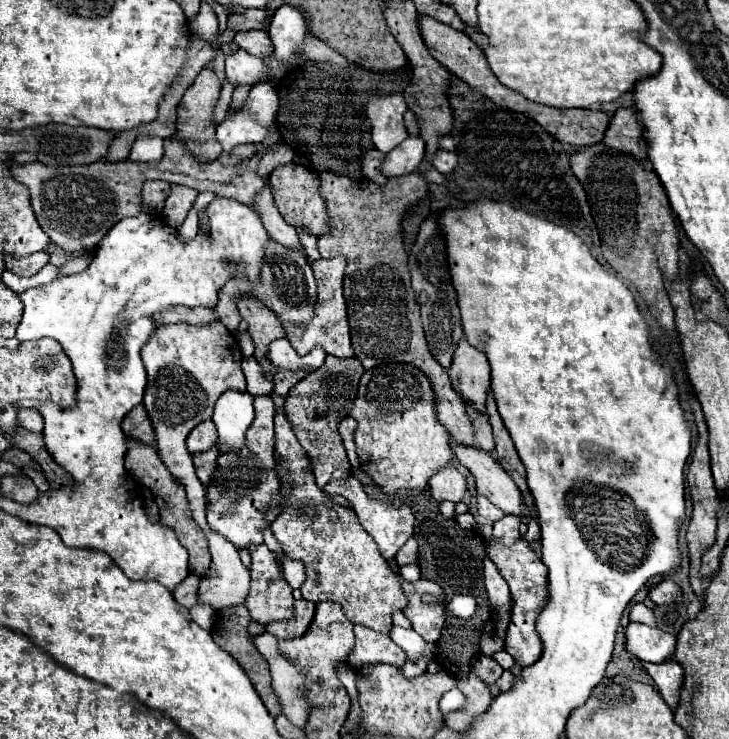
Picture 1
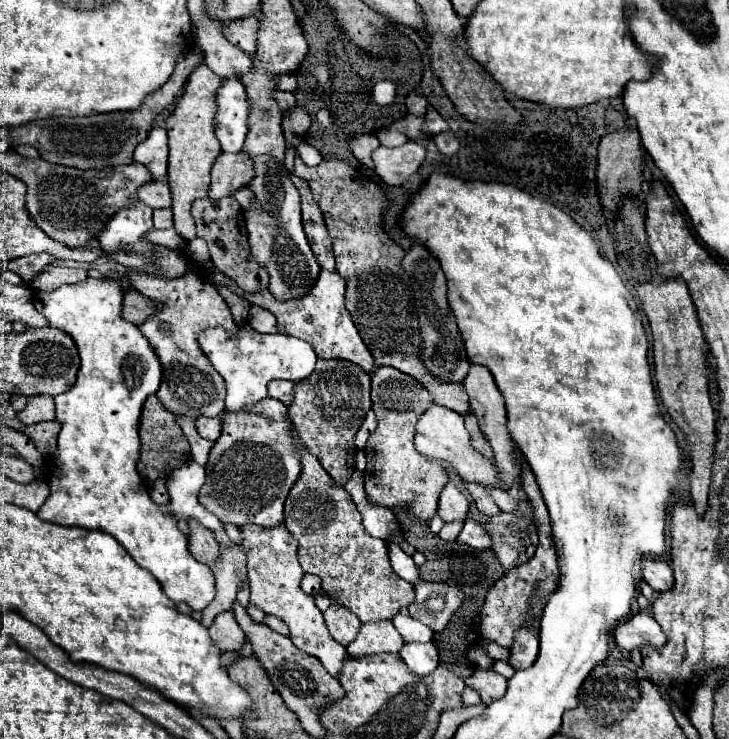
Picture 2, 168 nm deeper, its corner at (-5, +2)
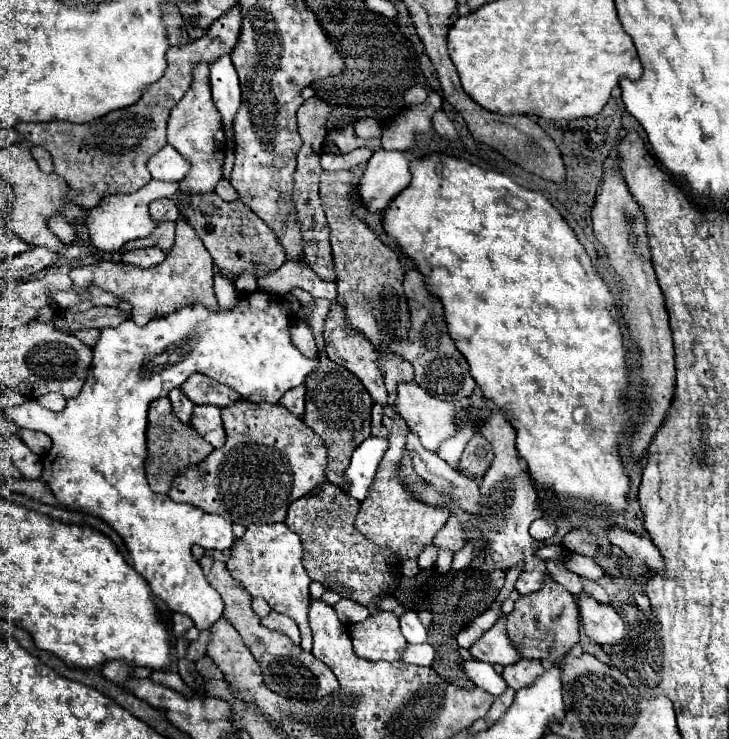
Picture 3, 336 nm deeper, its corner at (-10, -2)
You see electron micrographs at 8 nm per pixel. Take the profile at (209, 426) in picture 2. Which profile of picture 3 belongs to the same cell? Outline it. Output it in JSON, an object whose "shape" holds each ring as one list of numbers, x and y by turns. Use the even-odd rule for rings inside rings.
{"shape":[[196,405,192,413,192,427,214,447,222,447,226,441,220,409,214,405]]}

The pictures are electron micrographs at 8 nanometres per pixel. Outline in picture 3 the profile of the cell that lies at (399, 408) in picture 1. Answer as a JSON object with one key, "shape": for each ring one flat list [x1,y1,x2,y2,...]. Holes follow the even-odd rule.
{"shape":[[396,411,394,417,384,417,384,427,388,433,388,449,380,459,372,489,368,497,360,503,360,511,356,515,356,529,372,539,376,545,388,547,398,559,416,559,422,549,432,543,436,531,446,523,450,511,448,507,434,507,418,497,414,497,400,481,400,461,406,451,406,437,408,437,408,423]]}

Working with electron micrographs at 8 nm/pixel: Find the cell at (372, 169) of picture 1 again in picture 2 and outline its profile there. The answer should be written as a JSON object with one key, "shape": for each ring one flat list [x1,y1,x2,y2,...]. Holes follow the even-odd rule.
{"shape":[[359,133,357,137,353,137,353,139,349,141,351,153,353,153,363,165,367,165,369,169,373,169,371,153,373,153,377,147,379,147,379,139,377,139,377,135,373,135,373,133]]}

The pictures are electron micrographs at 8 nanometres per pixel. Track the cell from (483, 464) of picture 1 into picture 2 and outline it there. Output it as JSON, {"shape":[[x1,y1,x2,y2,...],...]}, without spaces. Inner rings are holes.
{"shape":[[429,405,429,409,419,417,417,421,417,431,415,431,415,449,427,457,427,459,435,459,435,461,443,461,443,463,449,463,463,479,467,481,475,481,479,485,493,485,493,487,499,487,503,489,503,483,499,481,497,477,497,471,493,467,493,463,489,459,485,459,483,455,475,453,475,449,471,449,471,443,469,443,469,433,463,425,463,417,449,409,449,407,443,407,443,405]]}

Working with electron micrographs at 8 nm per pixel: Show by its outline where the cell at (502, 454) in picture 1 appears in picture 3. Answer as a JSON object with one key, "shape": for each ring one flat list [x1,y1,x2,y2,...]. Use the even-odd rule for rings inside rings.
{"shape":[[548,577,544,589,520,595,514,603,514,611,510,615,500,613,500,619,506,619,508,637,520,657,534,657,544,663,554,663,578,643,578,605,574,597,554,581,554,577]]}

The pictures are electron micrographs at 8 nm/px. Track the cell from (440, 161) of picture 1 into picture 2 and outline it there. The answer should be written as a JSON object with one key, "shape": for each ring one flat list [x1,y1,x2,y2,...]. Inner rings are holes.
{"shape":[[451,131,437,133,437,135,433,137,433,141,435,141,435,145,439,147,439,151,445,153,445,155,453,155,453,153,457,153,457,149,459,149,459,141,457,141,457,137,455,137]]}

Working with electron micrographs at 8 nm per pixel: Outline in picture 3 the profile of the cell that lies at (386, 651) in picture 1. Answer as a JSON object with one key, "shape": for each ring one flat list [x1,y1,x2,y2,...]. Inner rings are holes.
{"shape":[[394,613,370,615,362,623,348,624,348,634,354,643,354,653,362,659,400,661,406,639,398,627]]}

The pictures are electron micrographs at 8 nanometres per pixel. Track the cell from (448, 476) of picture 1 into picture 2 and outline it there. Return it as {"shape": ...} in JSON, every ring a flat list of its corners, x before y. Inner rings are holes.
{"shape":[[449,483,443,489,441,497,439,497,439,511,437,511,437,515,445,523,453,523,453,521,465,521,467,519,467,511,469,511,469,503,467,503,465,495,461,493,459,487]]}

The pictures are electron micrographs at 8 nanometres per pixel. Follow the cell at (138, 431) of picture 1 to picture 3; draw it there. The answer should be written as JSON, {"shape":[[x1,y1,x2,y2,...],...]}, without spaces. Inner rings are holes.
{"shape":[[160,397,152,401,150,411,148,411,148,431,146,431,146,439,148,439,146,479,148,479,148,485,154,489,154,493,168,493,172,481,178,475,182,475,182,469,196,467,200,459,204,461,204,457,212,453,214,447,208,445,208,441,204,441,198,435,200,433,196,433,192,427,180,423,180,419,174,415,170,407,168,397]]}

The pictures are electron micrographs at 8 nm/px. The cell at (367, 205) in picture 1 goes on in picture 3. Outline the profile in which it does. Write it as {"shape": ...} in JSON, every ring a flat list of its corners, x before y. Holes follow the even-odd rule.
{"shape":[[330,171,320,177,320,199,330,227,330,243,336,265,336,287,344,311,356,329,360,329,372,345,384,351,392,341,406,339,410,329,410,309,404,297,404,267,396,251,386,247,378,235,360,221,350,207,352,171]]}

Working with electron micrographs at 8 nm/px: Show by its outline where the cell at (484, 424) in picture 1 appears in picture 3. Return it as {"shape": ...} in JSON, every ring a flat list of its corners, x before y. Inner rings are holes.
{"shape":[[476,433,468,441,468,445,466,445,464,453,462,453,460,467,474,473,476,477,482,477,488,471,488,467,492,463,492,457,494,457,492,445,482,437,482,433]]}

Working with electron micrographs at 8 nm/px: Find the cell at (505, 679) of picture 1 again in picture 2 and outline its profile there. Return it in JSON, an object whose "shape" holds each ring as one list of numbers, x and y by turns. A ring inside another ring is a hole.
{"shape":[[477,669,465,683,479,691,485,705,491,705,491,701,501,699,507,691,507,679,503,675,491,671,491,669,489,671]]}

